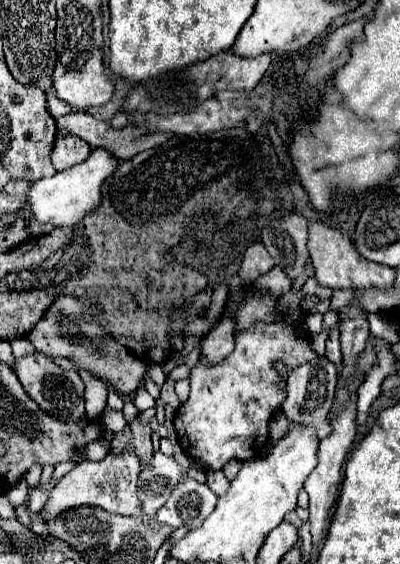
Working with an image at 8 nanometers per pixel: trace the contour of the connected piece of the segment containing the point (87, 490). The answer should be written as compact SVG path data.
M109 451L105 455L105 459L101 459L101 461L81 461L55 485L47 505L43 507L43 517L53 519L55 515L67 511L71 507L79 507L79 505L99 505L109 513L135 515L143 523L157 527L159 525L157 519L145 515L139 507L139 499L137 499L139 471L141 471L141 463L139 463L139 457L135 455L135 451L121 451L121 453Z

